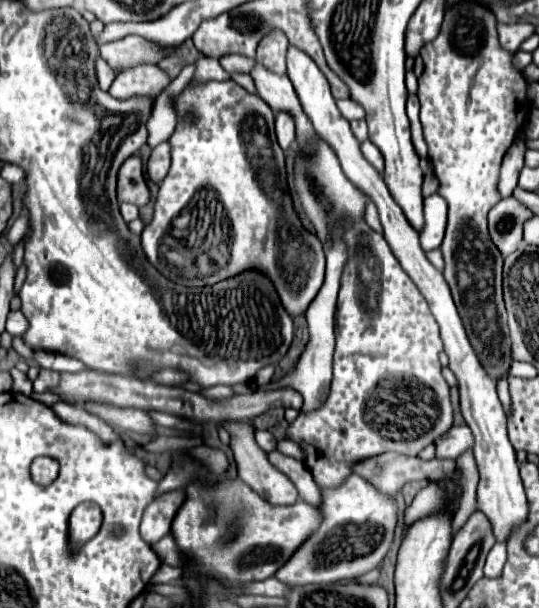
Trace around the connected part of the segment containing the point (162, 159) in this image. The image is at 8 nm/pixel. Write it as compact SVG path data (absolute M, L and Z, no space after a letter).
M164 142L152 150L152 156L148 160L148 174L154 182L162 182L170 168L170 144Z

